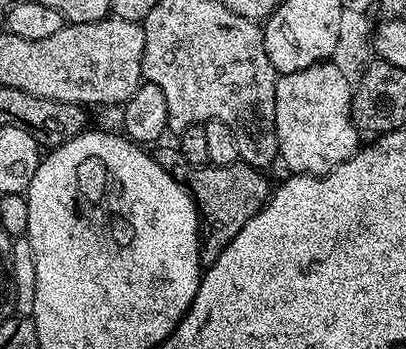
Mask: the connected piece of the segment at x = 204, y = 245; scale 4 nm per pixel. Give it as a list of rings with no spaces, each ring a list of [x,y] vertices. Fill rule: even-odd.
[[[176,147],[156,149],[155,155],[159,166],[171,174],[189,191],[189,196],[197,207],[199,221],[199,235],[201,238],[201,262],[208,266],[219,258],[219,254],[243,230],[243,226],[255,214],[261,212],[271,195],[271,183],[264,171],[252,168],[249,164],[238,162],[231,166],[215,166],[208,163],[204,166],[189,164],[183,158],[183,154]]]

